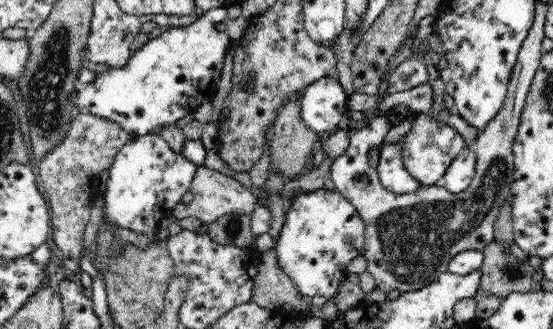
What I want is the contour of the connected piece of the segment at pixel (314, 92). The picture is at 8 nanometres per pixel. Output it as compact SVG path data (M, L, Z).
M326 76L314 81L302 93L302 118L316 132L337 128L346 115L349 95L338 77Z

